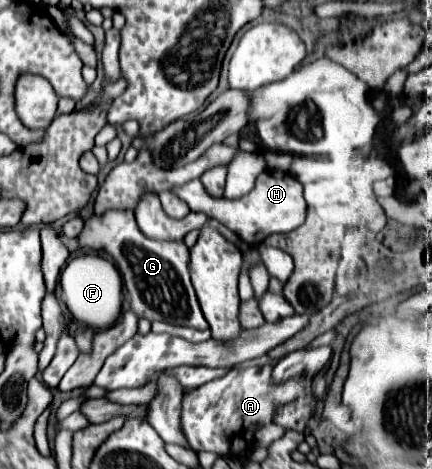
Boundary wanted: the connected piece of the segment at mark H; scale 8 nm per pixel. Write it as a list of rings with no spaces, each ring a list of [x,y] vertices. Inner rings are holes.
[[[273,169],[263,171],[255,181],[253,191],[239,199],[223,199],[223,197],[213,199],[207,195],[199,179],[189,181],[187,185],[175,187],[171,189],[171,193],[177,193],[181,199],[185,199],[191,209],[203,209],[205,215],[215,217],[219,223],[231,229],[247,245],[259,245],[263,243],[265,237],[273,233],[289,233],[297,229],[305,221],[305,209],[307,209],[301,183],[291,173],[273,171]]]

